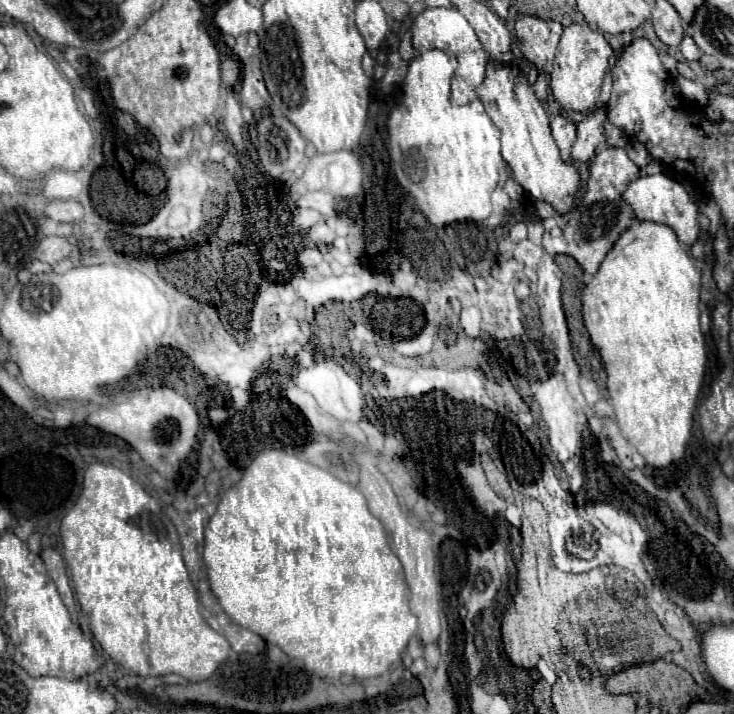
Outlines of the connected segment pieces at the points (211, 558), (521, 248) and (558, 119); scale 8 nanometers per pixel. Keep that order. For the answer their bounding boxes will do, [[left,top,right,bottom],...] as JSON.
[[203,450,417,678],[515,240,543,268],[551,114,577,162]]

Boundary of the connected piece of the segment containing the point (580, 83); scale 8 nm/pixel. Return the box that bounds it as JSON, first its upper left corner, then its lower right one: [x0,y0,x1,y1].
[551,24,613,112]

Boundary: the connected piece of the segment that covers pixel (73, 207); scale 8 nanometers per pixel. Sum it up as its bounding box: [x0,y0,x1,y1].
[45,200,85,222]

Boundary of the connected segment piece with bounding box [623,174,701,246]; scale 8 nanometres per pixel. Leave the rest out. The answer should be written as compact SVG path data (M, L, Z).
M655 174L655 176L641 176L639 180L631 182L627 192L623 194L627 204L631 204L631 208L635 210L637 220L651 220L657 224L665 224L669 228L675 230L677 238L681 244L691 246L697 242L701 228L699 228L699 210L695 200L689 196L689 192L685 190L685 186L665 174Z

